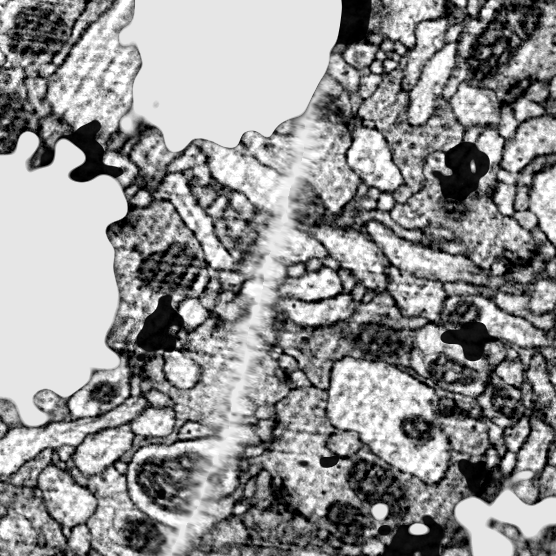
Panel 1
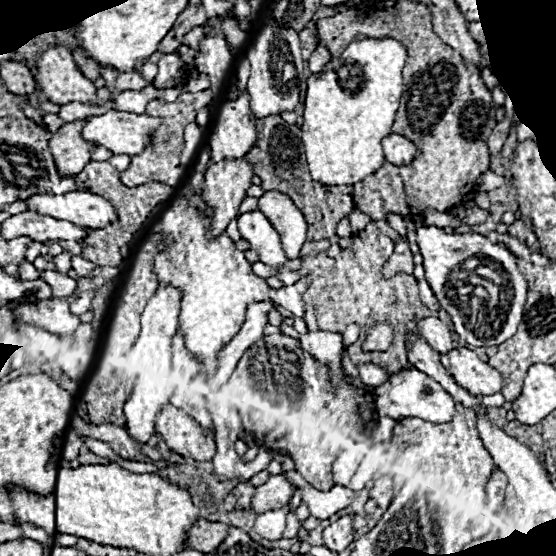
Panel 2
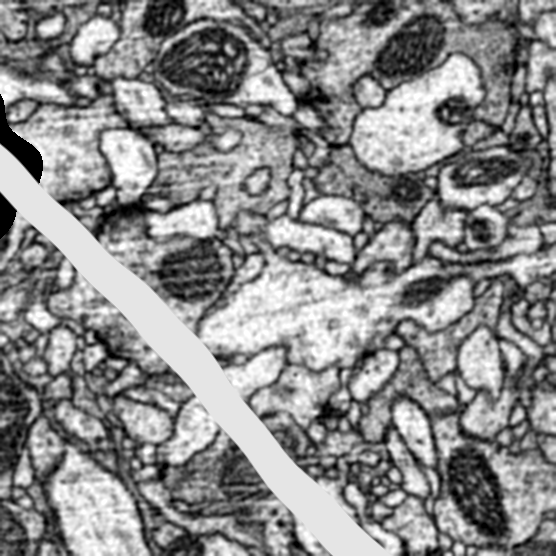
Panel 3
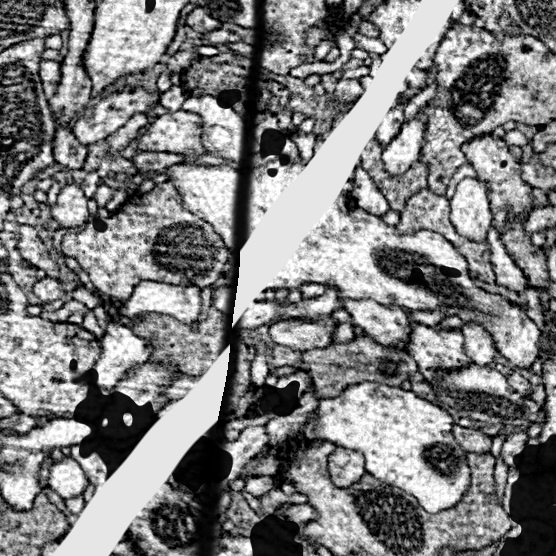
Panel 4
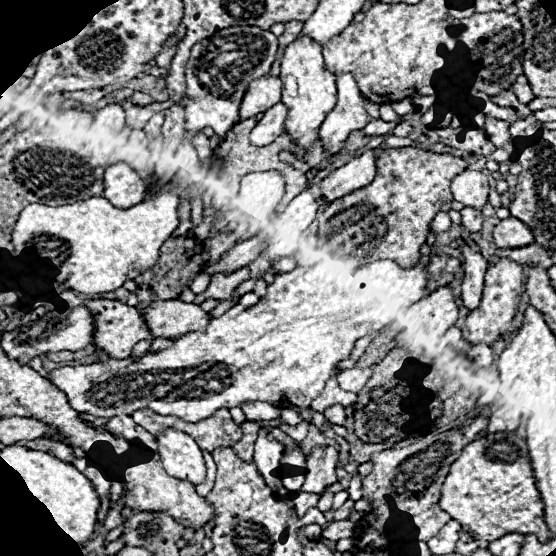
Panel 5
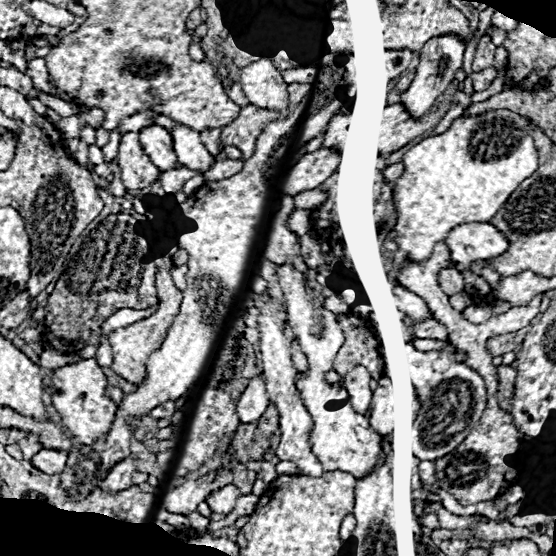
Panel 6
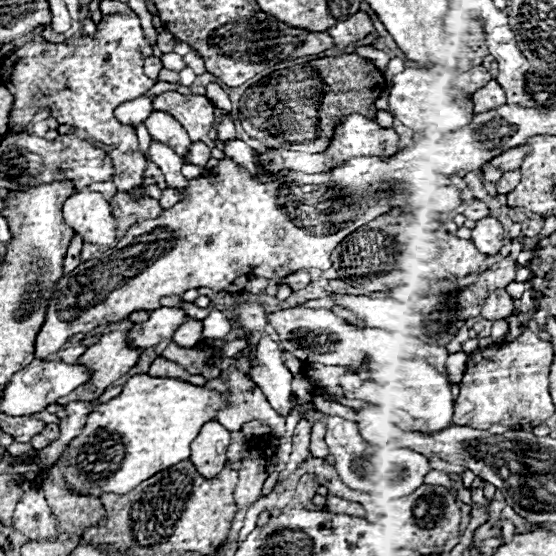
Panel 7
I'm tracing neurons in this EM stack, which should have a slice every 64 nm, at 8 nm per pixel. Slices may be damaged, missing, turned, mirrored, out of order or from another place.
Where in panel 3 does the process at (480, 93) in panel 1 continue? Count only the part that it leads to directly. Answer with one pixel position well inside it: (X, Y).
(478, 419)

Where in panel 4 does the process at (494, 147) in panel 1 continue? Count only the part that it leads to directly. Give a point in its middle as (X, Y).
(470, 205)

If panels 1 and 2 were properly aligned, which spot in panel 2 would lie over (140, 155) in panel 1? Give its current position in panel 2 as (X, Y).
(200, 450)

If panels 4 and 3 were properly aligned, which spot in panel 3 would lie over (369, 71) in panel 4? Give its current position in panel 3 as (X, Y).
(391, 472)

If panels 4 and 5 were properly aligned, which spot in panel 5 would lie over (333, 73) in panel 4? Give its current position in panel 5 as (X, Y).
(346, 484)

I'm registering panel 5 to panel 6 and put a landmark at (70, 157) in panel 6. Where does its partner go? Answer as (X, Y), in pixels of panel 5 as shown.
(360, 508)

